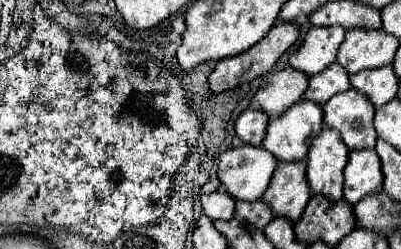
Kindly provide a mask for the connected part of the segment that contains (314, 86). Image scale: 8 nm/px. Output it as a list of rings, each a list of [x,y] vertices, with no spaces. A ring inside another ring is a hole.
[[[334,63],[328,69],[324,69],[322,73],[310,77],[304,99],[310,99],[310,101],[324,105],[332,95],[342,93],[346,89],[350,89],[348,73],[344,73],[344,69],[338,63]]]

